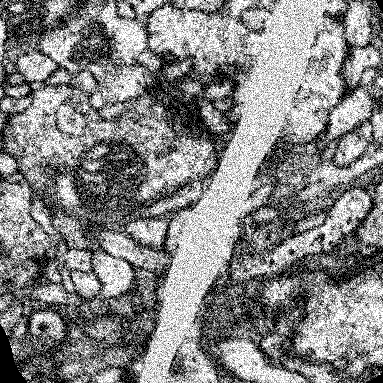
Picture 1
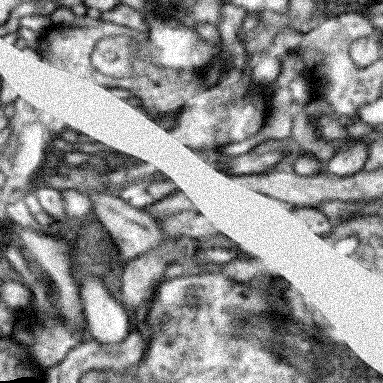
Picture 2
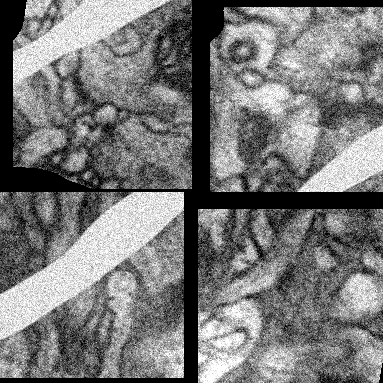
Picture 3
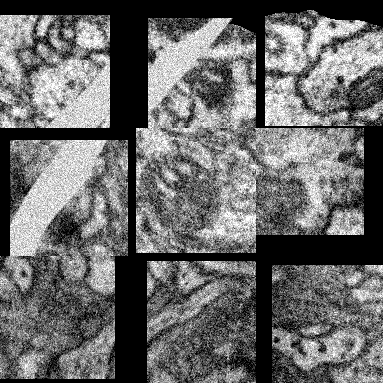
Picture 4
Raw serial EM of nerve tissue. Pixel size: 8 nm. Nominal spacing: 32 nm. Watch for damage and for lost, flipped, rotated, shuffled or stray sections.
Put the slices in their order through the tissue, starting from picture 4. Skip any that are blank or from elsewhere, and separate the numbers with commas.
4, 1, 3, 2

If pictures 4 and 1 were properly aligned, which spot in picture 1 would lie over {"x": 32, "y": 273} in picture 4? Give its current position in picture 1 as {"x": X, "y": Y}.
{"x": 60, "y": 317}

